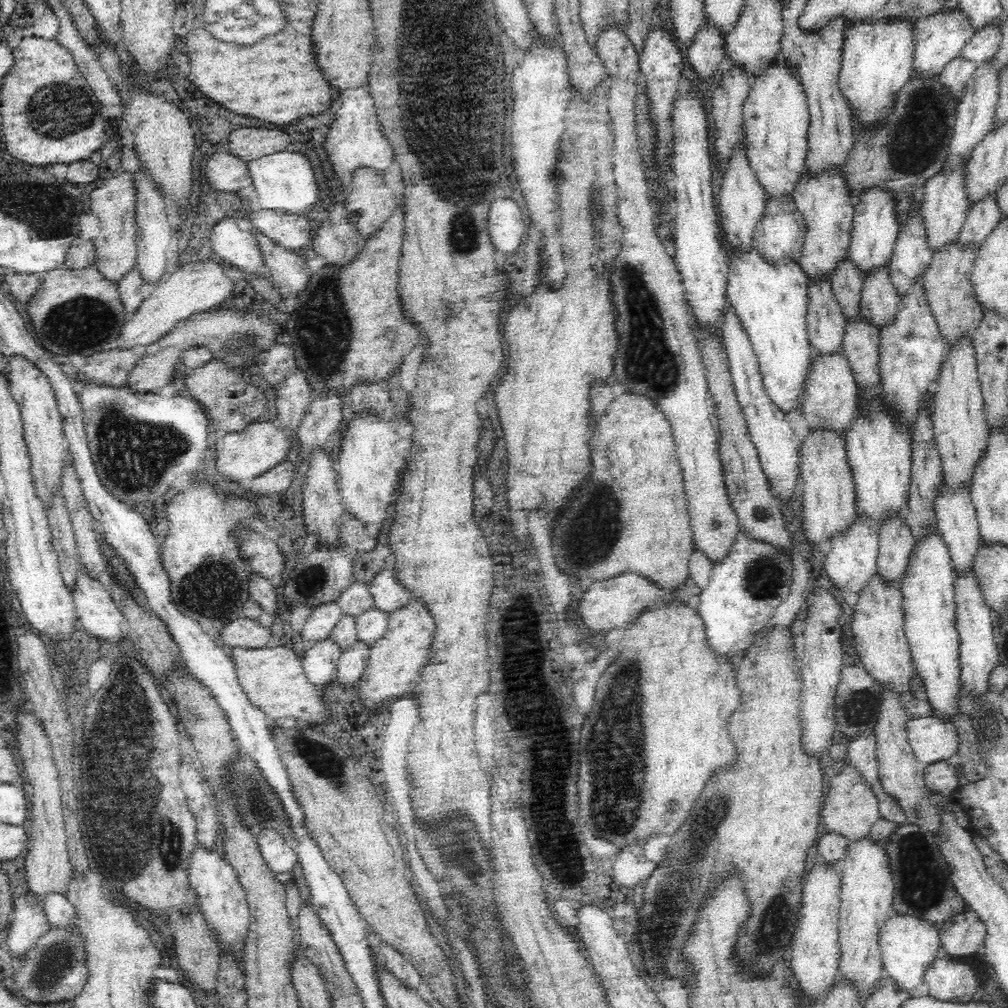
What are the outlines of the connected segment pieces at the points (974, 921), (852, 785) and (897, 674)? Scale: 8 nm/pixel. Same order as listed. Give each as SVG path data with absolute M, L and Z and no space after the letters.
M974 910L957 913L956 916L950 916L948 920L940 924L940 939L946 956L956 959L965 959L966 957L976 955L979 946L985 944L986 936L987 926L980 920L980 916Z
M845 762L840 772L827 783L827 790L821 810L822 826L826 831L848 835L850 841L868 834L876 840L885 840L897 827L896 821L880 817L879 796L876 795L874 786L864 779L864 775L860 775L856 765Z
M880 571L872 573L863 584L854 608L851 628L860 664L872 673L878 684L889 684L896 691L909 692L914 672L912 651L905 635L903 592L896 581L888 581Z

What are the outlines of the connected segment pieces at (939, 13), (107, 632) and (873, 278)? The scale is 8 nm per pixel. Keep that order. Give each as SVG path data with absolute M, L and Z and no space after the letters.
M942 6L937 11L920 17L915 23L913 72L922 76L928 76L930 73L939 74L950 60L961 54L961 50L973 34L974 25L970 23L968 15L960 7L946 10Z
M82 564L77 568L71 593L77 619L84 630L115 644L123 640L122 636L127 635L123 612L108 587L90 576Z
M888 264L872 267L865 274L859 312L874 321L878 328L892 320L900 299L895 284L892 283Z

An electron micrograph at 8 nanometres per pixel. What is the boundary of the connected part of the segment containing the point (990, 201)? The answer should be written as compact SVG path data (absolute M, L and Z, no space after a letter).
M997 193L984 195L969 205L958 239L963 241L964 245L974 244L979 248L1001 217Z

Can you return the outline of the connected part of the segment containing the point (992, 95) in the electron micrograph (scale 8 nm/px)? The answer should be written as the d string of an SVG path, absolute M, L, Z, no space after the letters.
M988 58L977 64L972 78L969 78L963 86L962 96L959 98L956 107L955 128L952 135L952 142L948 146L948 158L942 169L951 169L962 159L968 160L972 147L981 141L981 138L990 131L995 120L996 106L999 103L999 68L996 58Z

